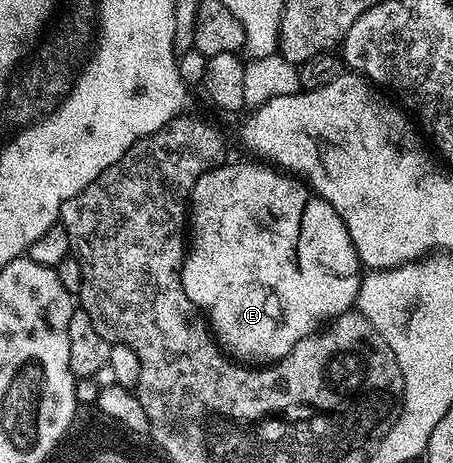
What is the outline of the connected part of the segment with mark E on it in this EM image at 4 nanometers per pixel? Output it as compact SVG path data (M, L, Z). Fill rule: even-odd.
M224 162L222 165L212 167L210 171L204 171L202 175L197 177L189 200L193 210L189 215L189 246L183 257L181 281L185 289L185 297L189 297L189 301L193 301L196 309L207 314L205 319L210 330L216 340L232 356L243 361L251 361L247 359L278 361L286 357L305 336L312 334L320 325L326 324L332 317L338 317L356 306L361 282L361 264L355 243L347 231L347 223L342 214L336 211L328 200L326 203L323 199L307 199L305 184L298 183L297 180L290 179L289 176L282 175L281 172L274 171L271 167L266 167L266 165L271 166L266 162L255 162L259 163L225 164L226 162Z

